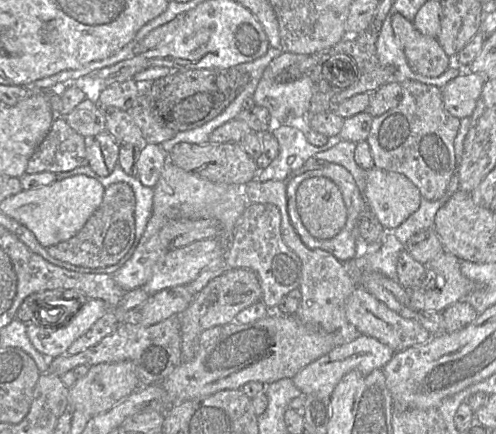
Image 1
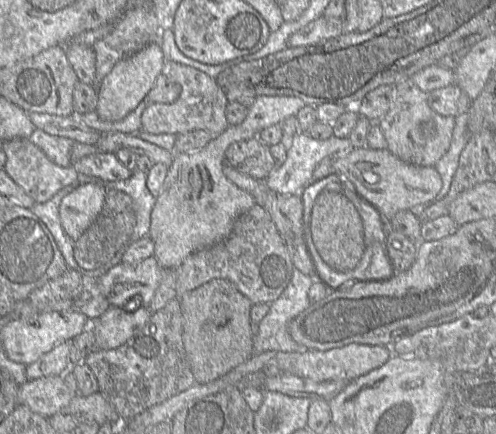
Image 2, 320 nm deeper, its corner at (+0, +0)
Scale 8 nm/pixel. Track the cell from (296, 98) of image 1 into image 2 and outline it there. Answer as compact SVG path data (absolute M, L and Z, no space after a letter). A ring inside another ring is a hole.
M256 96L248 109L245 120L235 126L228 126L220 135L215 136L203 148L191 153L175 153L152 209L149 236L154 242L154 257L163 268L176 269L189 255L218 244L229 237L237 218L249 210L255 200L248 192L233 184L223 173L225 151L238 141L256 137L261 130L274 124L281 124L287 117L297 115L305 102L295 96Z

